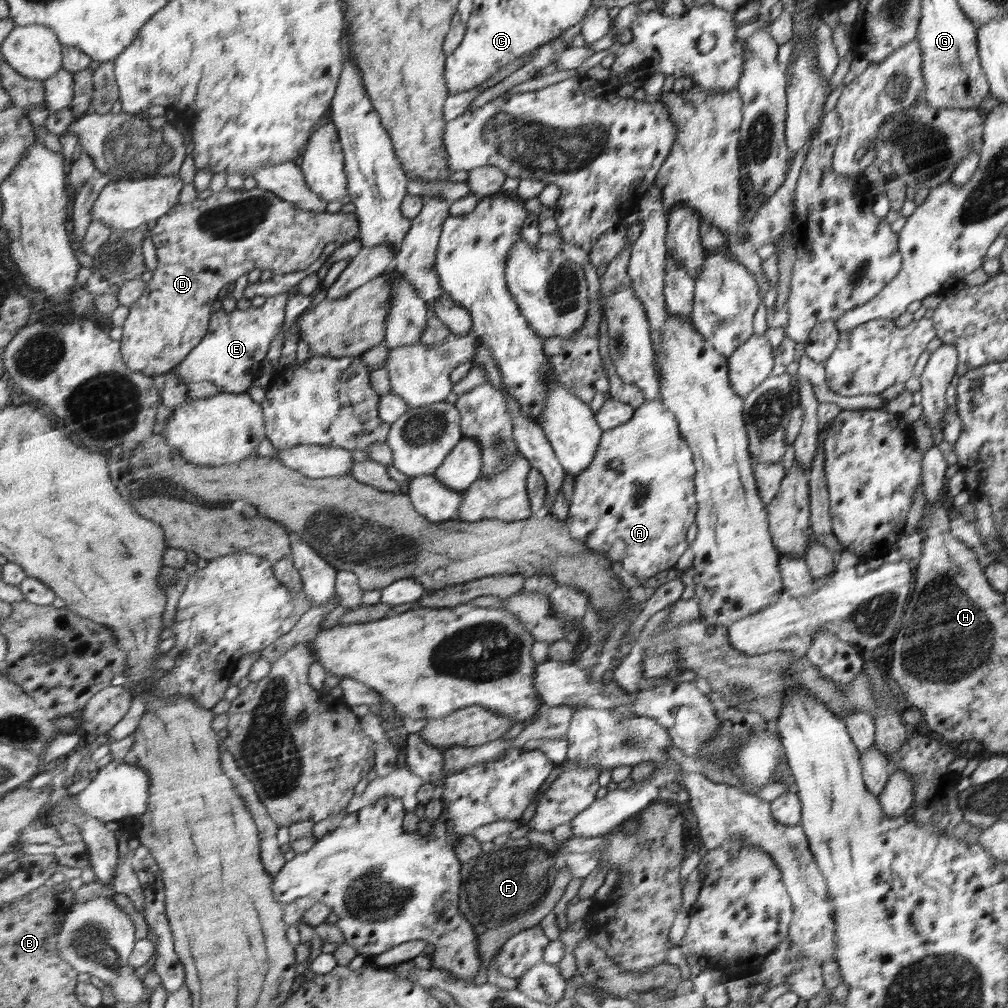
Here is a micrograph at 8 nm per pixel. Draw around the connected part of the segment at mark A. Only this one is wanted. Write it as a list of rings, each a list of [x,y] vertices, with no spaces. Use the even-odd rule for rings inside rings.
[[[658,393],[655,399],[651,401],[644,401],[638,408],[634,409],[633,417],[610,430],[604,430],[601,434],[601,442],[598,443],[597,454],[594,455],[593,462],[589,467],[586,467],[578,476],[574,478],[574,493],[572,495],[572,502],[569,506],[569,513],[567,514],[564,524],[569,525],[570,537],[574,540],[585,544],[586,548],[594,554],[602,554],[614,564],[614,562],[621,562],[622,568],[627,572],[634,574],[640,580],[651,578],[658,575],[660,572],[672,569],[676,565],[676,560],[682,556],[682,552],[686,550],[688,542],[686,542],[686,532],[688,528],[694,524],[694,514],[696,514],[696,498],[694,498],[694,460],[692,454],[686,446],[687,442],[682,440],[680,425],[677,421],[677,416],[666,408],[663,403],[661,394]]]

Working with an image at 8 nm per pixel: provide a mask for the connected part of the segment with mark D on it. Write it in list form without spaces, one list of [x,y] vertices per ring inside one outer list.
[[[259,187],[252,190],[226,188],[208,200],[180,203],[152,226],[150,235],[157,248],[158,267],[144,296],[131,307],[121,341],[123,356],[130,368],[161,380],[173,368],[180,366],[209,334],[210,320],[215,313],[214,302],[221,299],[218,298],[220,292],[230,282],[236,282],[246,274],[253,276],[257,268],[271,270],[276,275],[304,270],[318,260],[326,244],[335,242],[338,247],[358,238],[360,219],[355,213],[342,211],[312,212]]]

